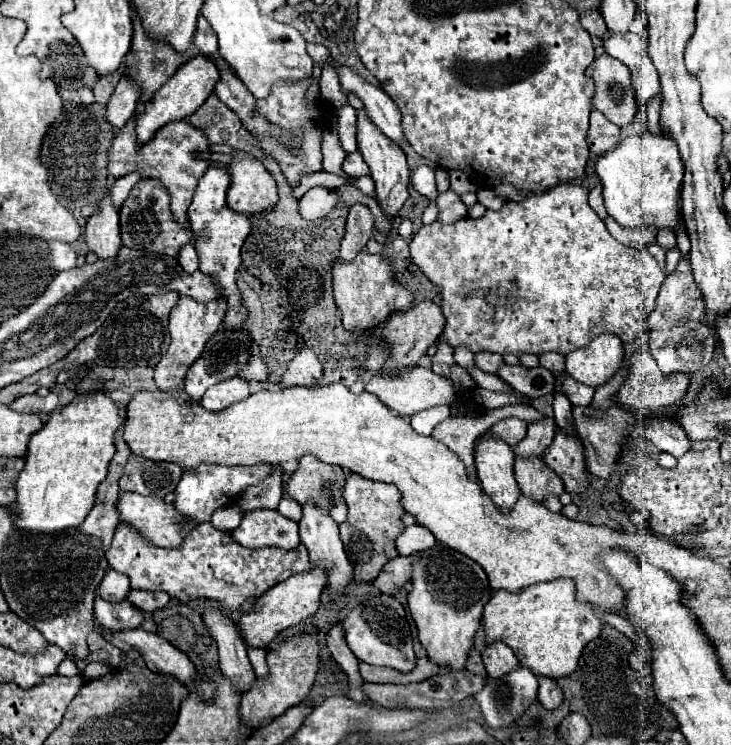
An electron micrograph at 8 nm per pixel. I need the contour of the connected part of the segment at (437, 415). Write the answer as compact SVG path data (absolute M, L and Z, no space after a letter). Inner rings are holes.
M433 406L433 408L427 408L427 410L421 410L421 412L413 414L411 416L411 426L413 426L415 432L419 432L423 436L429 436L432 434L433 428L449 416L451 416L449 406Z

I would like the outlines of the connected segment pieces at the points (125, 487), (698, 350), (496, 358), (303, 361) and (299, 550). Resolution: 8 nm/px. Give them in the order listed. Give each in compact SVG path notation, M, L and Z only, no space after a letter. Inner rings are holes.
M131 454L121 476L121 492L137 492L143 496L165 498L175 492L183 470L171 462L151 462Z
M681 260L673 274L667 274L659 298L657 308L649 316L649 350L655 358L661 372L675 374L683 372L687 376L699 374L713 358L715 340L711 340L711 330L703 324L703 296L699 296L699 288L693 280L693 272L687 260Z
M479 352L475 354L475 364L487 374L496 375L498 368L504 363L500 354L491 354L491 352Z
M301 350L291 362L289 370L283 376L285 386L295 386L295 384L313 384L323 376L321 362L313 350Z
M121 522L115 530L113 544L107 552L107 560L113 570L129 576L131 588L163 590L181 602L209 598L229 612L239 610L247 598L259 598L269 588L287 580L289 576L311 570L307 550L303 548L303 544L299 544L293 550L251 550L237 544L231 538L231 534L213 528L211 522L199 524L179 550L159 548L145 540L135 528Z

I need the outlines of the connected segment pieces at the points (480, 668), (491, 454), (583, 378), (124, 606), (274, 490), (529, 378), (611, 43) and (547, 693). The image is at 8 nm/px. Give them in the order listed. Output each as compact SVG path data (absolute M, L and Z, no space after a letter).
M473 648L467 658L466 669L474 674L480 675L487 680L487 674L480 653Z
M483 438L475 446L479 484L503 512L509 512L521 496L513 474L513 462L515 454L503 440Z
M597 336L587 348L579 348L565 356L565 372L581 384L599 388L611 380L611 376L623 364L623 342L617 336Z
M95 598L95 620L103 632L121 632L139 628L143 622L143 614L131 602L105 602L103 598Z
M277 468L277 472L267 476L265 482L247 488L247 492L243 492L243 498L239 498L237 504L245 512L247 510L257 510L257 508L275 510L281 498L283 498L283 482L279 480L279 468Z
M503 364L499 368L499 378L503 378L511 388L517 392L529 396L529 398L539 398L549 392L553 392L553 374L545 368L525 368L525 366L509 366Z
M633 32L611 34L603 46L609 56L621 60L633 78L633 86L637 90L637 108L647 110L647 104L653 96L661 94L659 74L647 53L647 40L639 38Z
M539 678L539 696L537 696L537 700L541 702L543 708L555 710L563 702L563 692L557 686L555 680L551 680L551 678Z

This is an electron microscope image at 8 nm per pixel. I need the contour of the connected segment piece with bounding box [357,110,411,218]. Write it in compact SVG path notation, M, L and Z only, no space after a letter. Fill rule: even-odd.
M365 110L357 112L357 144L359 144L359 152L363 154L363 160L367 162L369 170L371 170L371 178L375 182L375 198L377 198L383 214L389 218L397 218L399 210L403 208L403 204L409 198L407 188L409 188L409 176L411 176L403 150L393 140L387 140L387 136L383 136L383 132L379 132L375 128L375 124L367 122Z

